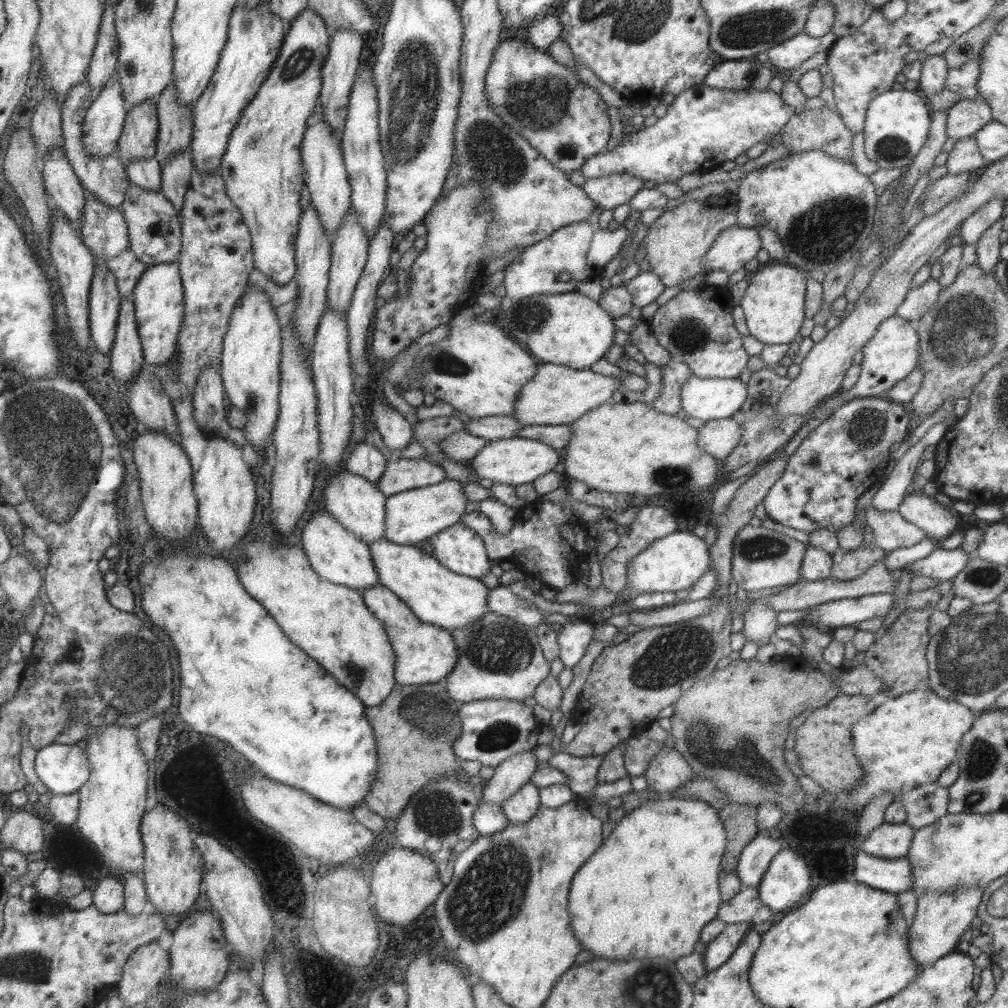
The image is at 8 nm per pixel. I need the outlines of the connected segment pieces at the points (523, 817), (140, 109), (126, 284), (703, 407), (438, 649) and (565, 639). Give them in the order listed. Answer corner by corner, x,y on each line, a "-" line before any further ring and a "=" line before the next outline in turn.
532,781
527,782
501,804
510,823
528,822
536,814
541,805
539,790
=
150,100
129,107
117,157
126,166
132,159
154,158
157,152
159,122
156,106
=
128,246
120,255
107,260
109,269
114,273
121,296
132,296
138,279
149,267
145,262
139,261
133,250
=
690,375
680,391
681,409
688,417
709,421
731,417
746,400
747,384
740,378
700,378
=
379,583
368,590
362,590
361,594
372,615
386,628
396,655
395,681
403,686
412,686
445,680
459,655
452,633
440,626
420,621
404,601
=
586,622
570,623
561,626
557,634
560,652
559,659
564,666
572,668
584,656
587,646
592,642
592,634
596,628

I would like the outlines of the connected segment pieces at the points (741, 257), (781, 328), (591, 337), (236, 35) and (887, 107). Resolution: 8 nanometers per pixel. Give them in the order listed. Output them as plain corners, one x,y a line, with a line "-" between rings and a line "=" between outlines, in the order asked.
734,225
722,231
703,256
703,274
724,270
730,275
753,258
761,248
760,235
754,227
=
788,262
760,266
753,273
739,304
744,311
750,335
764,344
792,343
805,319
805,294
808,273
=
579,291
560,294
535,294
515,302
500,323
516,342
519,342
540,363
553,363
576,370
590,369
604,358
614,344
616,330
610,316
599,301
588,298
=
235,6
229,18
228,38
222,49
216,72
193,105
192,158
194,168
211,173
221,165
232,129
238,124
252,98
263,85
273,64
280,56
288,22
271,10
255,7
=
888,90
876,96
868,105
865,135
865,154
879,168
908,167
929,140
932,118
926,97
915,90

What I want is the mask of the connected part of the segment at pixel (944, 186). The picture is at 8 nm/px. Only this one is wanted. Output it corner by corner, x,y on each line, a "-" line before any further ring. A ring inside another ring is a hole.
970,173
947,174
931,181
919,200
920,209
924,215
932,216
940,212
945,204
963,195
965,190
972,186
968,184
969,175

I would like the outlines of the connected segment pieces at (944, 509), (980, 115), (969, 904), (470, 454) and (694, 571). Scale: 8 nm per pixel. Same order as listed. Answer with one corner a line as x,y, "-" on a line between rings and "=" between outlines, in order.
918,489
902,499
897,511
908,522
925,530
928,537
939,542
951,536
958,526
958,517
951,507
930,498
=
961,99
948,108
946,134
954,140
966,139
993,121
992,109
982,99
=
966,888
950,894
925,892
917,899
916,915
907,932
907,949
918,966
926,967
929,963
957,950
964,931
972,928
983,892
982,888
=
465,429
458,432
453,432
451,435
445,436
439,442
441,451
450,460
458,460
461,462
469,462
476,456
477,452
485,446
489,440
480,438
470,434
=
673,532
655,540
628,566
628,588
619,594
619,602
630,601
632,595
644,592
680,592
691,589
700,576
711,568
710,548
704,538
690,532

